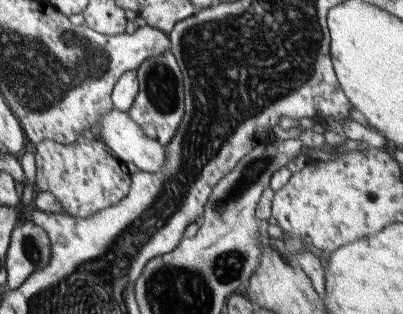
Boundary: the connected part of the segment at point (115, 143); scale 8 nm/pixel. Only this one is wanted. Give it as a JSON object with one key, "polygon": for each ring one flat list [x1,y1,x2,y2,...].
{"polygon":[[113,108,100,120,98,138,122,162,133,162,138,170,160,172,166,162,166,148,149,138,127,112]]}

